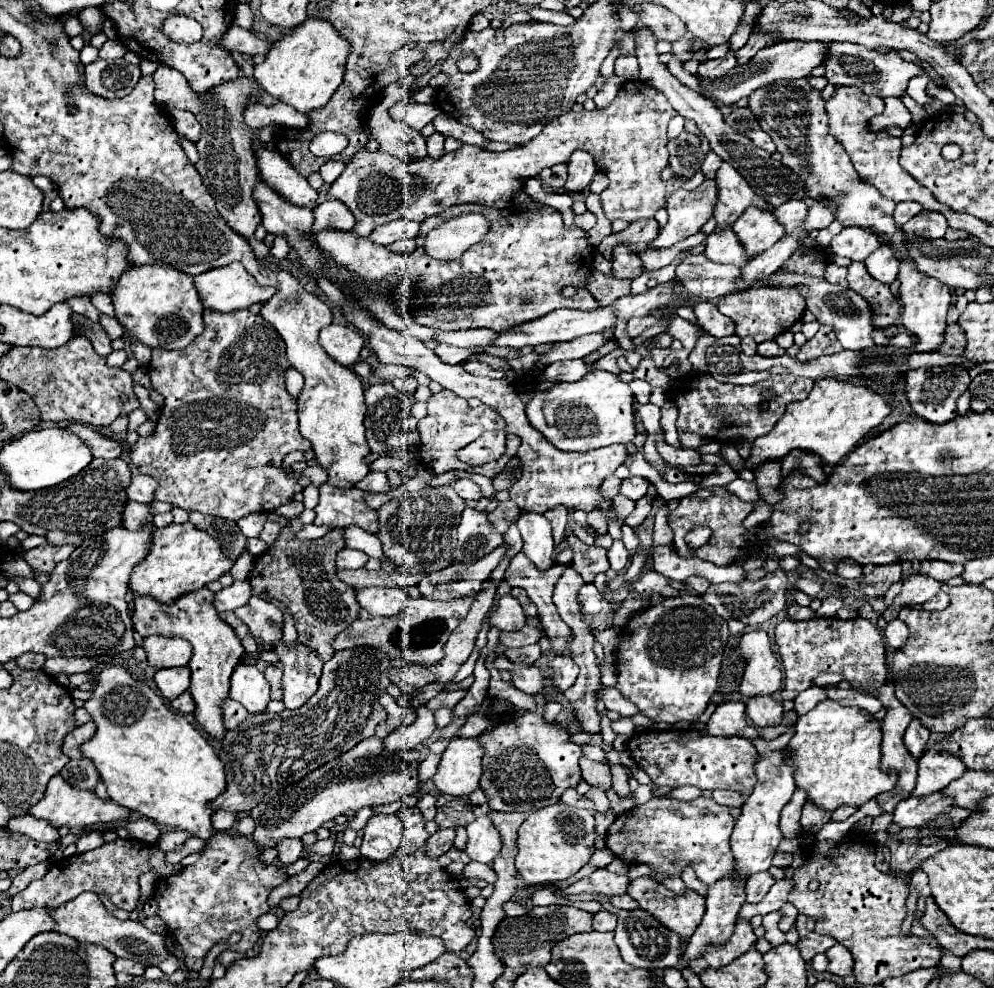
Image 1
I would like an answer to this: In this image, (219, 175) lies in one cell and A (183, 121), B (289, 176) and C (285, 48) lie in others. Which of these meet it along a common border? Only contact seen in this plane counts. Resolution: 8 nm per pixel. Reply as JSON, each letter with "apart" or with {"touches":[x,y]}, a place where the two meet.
{"A":{"touches":[195,119]},"B":{"touches":[256,163]},"C":{"touches":[257,82]}}

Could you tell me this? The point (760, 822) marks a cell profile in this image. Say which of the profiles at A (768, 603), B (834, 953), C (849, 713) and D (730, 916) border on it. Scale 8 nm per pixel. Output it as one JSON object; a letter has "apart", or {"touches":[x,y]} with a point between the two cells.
{"A":"apart","B":"apart","C":{"touches":[793,765]},"D":{"touches":[739,876]}}

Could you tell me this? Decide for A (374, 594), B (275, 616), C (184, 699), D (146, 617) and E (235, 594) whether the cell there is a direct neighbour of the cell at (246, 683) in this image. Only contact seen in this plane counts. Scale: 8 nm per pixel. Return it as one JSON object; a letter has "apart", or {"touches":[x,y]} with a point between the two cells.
{"A":"apart","B":"apart","C":"apart","D":{"touches":[229,679]},"E":"apart"}

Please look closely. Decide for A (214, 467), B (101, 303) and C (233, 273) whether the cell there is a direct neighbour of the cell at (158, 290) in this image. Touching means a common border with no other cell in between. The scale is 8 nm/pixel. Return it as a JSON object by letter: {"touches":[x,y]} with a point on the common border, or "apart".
{"A":{"touches":[189,342]},"B":{"touches":[113,305]},"C":{"touches":[198,293]}}

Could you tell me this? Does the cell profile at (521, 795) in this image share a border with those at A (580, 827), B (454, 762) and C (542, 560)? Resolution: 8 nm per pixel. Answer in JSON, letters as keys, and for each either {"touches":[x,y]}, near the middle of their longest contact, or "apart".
{"A":{"touches":[544,807]},"B":{"touches":[481,759]},"C":"apart"}

